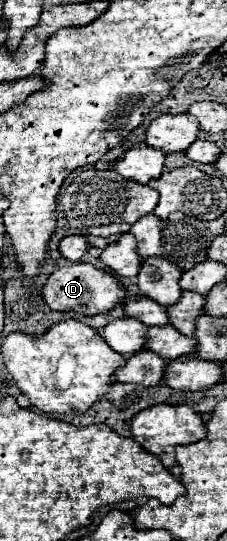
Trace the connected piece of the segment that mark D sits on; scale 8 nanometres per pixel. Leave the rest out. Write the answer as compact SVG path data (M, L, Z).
M78 262L78 264L72 264L72 266L58 268L50 276L50 280L46 282L46 286L42 290L42 296L52 310L96 316L96 314L106 314L106 312L114 310L118 304L124 304L126 290L114 274L110 274L106 270L100 270L94 264Z

